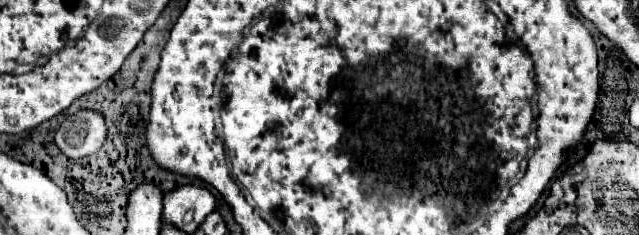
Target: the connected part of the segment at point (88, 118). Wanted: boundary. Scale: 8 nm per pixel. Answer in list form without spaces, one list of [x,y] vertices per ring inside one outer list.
[[[80,110],[74,116],[68,116],[56,136],[56,146],[68,158],[84,158],[102,148],[106,140],[106,122],[100,114],[92,110]]]

